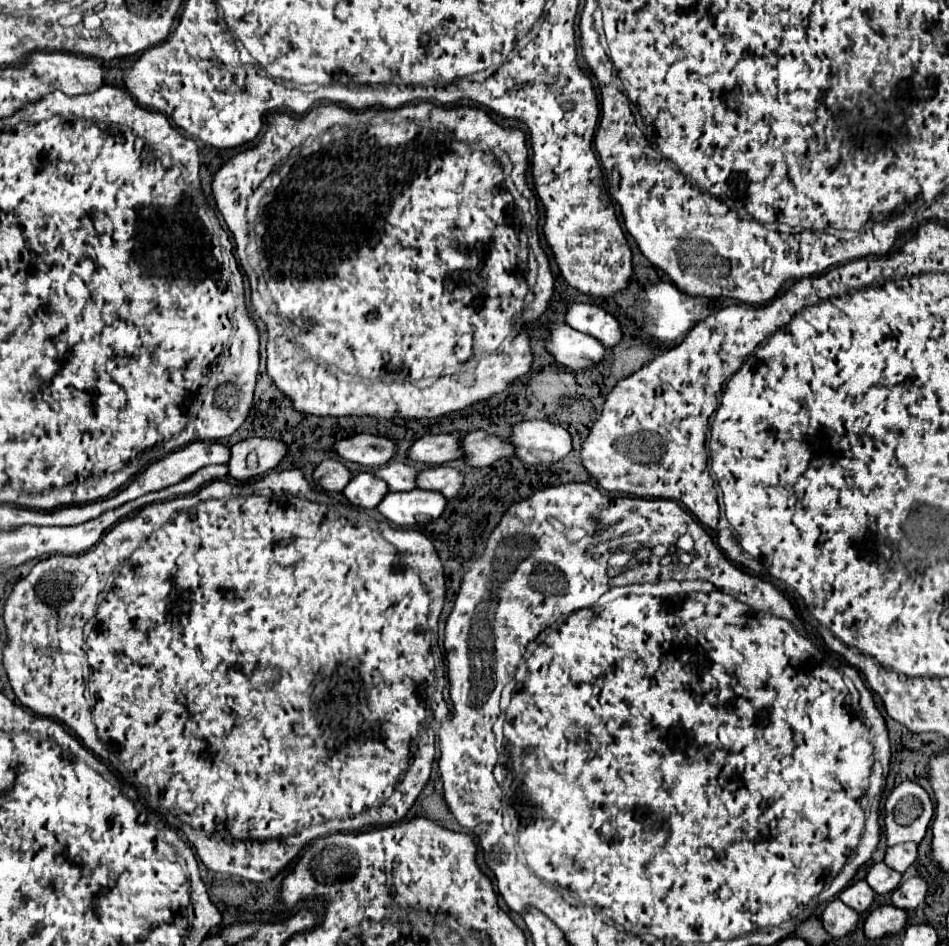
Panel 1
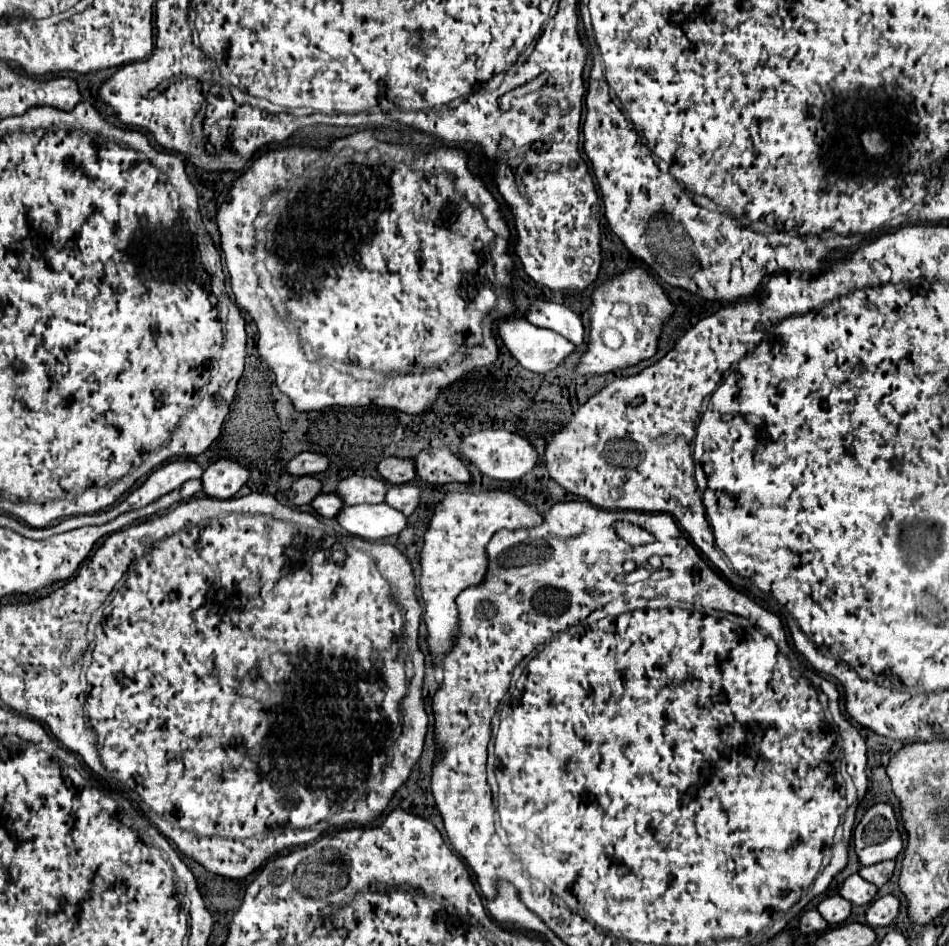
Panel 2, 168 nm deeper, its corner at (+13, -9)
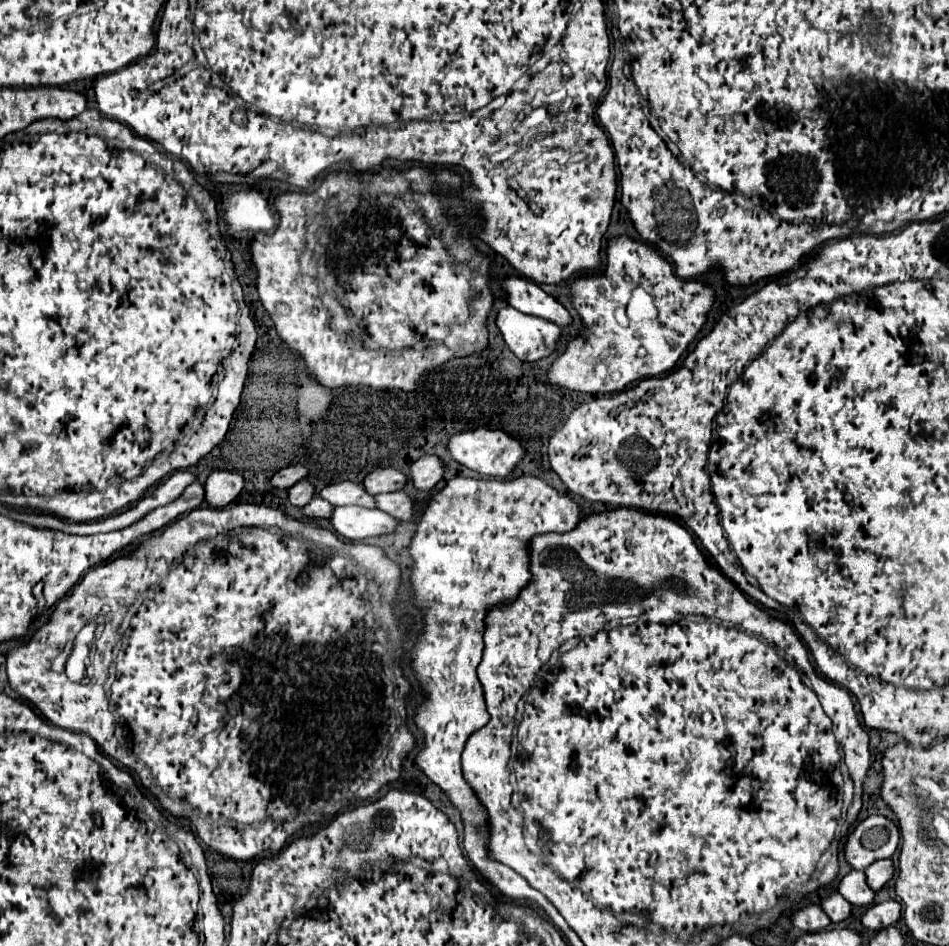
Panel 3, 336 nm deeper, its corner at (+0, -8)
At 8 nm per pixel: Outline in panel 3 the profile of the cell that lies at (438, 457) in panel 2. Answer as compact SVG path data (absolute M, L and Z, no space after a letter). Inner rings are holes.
M426 454L410 466L410 480L418 490L430 490L444 478L444 462L438 456Z

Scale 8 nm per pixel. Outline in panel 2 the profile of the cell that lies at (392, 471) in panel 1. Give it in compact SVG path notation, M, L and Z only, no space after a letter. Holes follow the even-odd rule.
M351 475L339 481L335 495L345 505L359 505L359 503L381 503L385 499L385 481L377 477L359 477Z

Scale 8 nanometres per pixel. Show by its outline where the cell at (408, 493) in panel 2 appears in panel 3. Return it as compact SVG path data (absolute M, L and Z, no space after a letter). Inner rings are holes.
M404 490L398 492L388 492L388 494L378 494L378 508L386 510L398 520L410 520L416 512L416 500L406 494Z

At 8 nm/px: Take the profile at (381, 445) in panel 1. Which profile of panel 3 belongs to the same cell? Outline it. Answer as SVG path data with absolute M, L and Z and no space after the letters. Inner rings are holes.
M292 464L292 466L286 466L286 468L278 470L278 472L272 476L272 486L282 488L282 490L288 490L288 488L292 488L298 480L304 480L308 474L310 474L308 466Z

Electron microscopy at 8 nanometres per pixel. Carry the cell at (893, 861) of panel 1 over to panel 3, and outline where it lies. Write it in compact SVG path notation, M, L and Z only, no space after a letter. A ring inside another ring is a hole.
M878 860L874 864L870 864L866 870L866 878L868 878L868 886L872 890L882 890L886 886L886 882L894 876L896 872L896 866L892 860Z

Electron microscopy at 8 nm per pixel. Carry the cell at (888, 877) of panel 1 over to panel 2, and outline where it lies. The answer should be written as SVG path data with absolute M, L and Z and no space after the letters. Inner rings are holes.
M855 873L843 881L843 885L839 887L837 893L853 905L867 905L873 899L873 895L877 893L877 887L865 879L861 879L859 873Z

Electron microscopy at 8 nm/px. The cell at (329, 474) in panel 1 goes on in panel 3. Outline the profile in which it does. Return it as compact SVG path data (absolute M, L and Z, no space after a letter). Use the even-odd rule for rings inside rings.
M300 480L298 484L294 484L290 490L288 490L288 502L292 506L298 506L298 508L304 508L312 498L314 498L314 484L310 480Z

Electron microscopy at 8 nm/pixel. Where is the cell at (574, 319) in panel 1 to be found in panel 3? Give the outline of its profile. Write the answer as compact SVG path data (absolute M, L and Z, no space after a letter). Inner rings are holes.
M510 276L502 282L504 290L506 290L506 300L512 308L530 314L530 316L538 316L544 320L550 320L562 328L572 324L572 316L570 312L552 296L548 296L540 286L536 286L534 282L526 280L526 278L518 278L518 276Z

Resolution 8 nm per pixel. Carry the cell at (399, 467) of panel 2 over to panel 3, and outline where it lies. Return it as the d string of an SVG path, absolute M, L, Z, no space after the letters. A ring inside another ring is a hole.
M378 468L374 472L370 472L366 478L364 478L364 486L366 486L366 492L370 494L382 494L382 492L394 492L394 490L402 490L406 486L408 478L402 470L396 470L396 468Z

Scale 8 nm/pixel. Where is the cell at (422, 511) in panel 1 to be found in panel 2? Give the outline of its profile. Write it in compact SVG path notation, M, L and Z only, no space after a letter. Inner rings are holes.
M385 503L379 505L345 505L335 521L351 535L367 541L379 541L397 535L407 527L407 517Z

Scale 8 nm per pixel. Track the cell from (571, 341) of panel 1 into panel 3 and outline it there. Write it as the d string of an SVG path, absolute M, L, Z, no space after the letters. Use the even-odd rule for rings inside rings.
M512 306L496 316L496 324L508 348L524 362L538 362L558 348L564 330L548 320L522 314Z

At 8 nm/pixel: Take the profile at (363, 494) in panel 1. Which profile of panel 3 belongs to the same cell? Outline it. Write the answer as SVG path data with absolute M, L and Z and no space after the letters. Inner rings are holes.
M314 496L314 500L312 500L310 504L306 504L306 506L302 508L302 512L304 512L304 516L308 516L308 518L330 518L330 514L334 512L334 506L332 506L330 502L326 502L324 498Z

